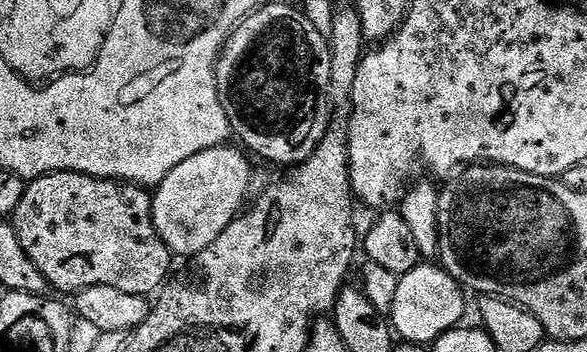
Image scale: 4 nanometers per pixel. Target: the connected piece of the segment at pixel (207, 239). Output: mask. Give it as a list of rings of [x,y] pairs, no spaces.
[[[230,145],[213,146],[204,152],[196,152],[196,156],[188,156],[188,160],[176,164],[176,168],[172,168],[172,172],[168,172],[168,176],[164,176],[164,180],[153,191],[154,227],[171,255],[178,257],[179,254],[187,260],[197,258],[200,252],[204,252],[204,248],[208,248],[208,244],[212,244],[212,240],[216,240],[216,236],[220,236],[220,232],[224,232],[224,228],[228,228],[228,224],[232,224],[243,213],[247,205],[246,193],[250,190],[251,159],[237,145]]]

